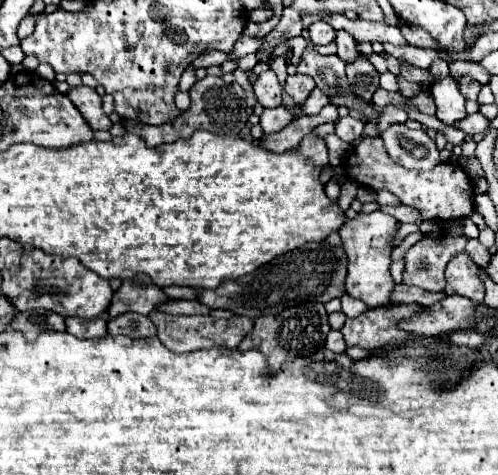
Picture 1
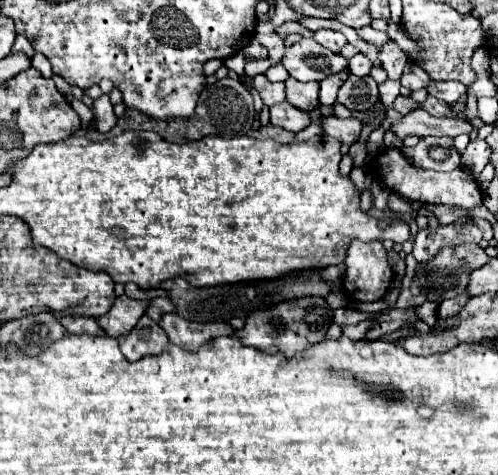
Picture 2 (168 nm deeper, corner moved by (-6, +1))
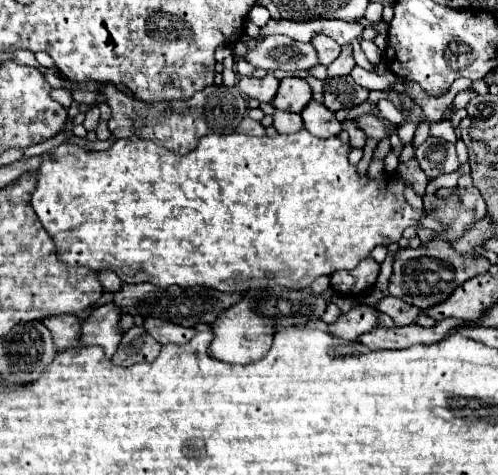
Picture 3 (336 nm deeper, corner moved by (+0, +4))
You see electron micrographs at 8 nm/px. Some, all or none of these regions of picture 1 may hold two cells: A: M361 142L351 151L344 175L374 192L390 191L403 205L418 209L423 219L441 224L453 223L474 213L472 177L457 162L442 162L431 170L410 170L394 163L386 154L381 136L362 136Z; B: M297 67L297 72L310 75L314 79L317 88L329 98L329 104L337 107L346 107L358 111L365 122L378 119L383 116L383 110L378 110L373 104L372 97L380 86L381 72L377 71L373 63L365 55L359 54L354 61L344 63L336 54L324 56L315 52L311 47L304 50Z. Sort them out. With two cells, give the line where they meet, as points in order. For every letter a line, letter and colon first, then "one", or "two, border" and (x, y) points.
A: one
B: two, border (346, 64), (345, 74), (351, 89), (360, 97), (371, 100)

